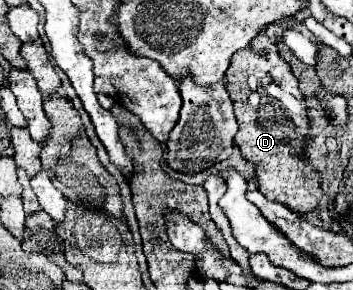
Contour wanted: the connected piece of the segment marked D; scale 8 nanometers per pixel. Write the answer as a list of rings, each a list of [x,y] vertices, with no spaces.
[[[265,31],[257,33],[245,49],[231,57],[231,65],[225,73],[225,89],[231,95],[239,123],[235,143],[245,159],[257,165],[259,191],[267,199],[279,201],[295,213],[313,211],[319,205],[323,191],[317,171],[301,155],[309,133],[305,99],[297,87],[295,75]]]

